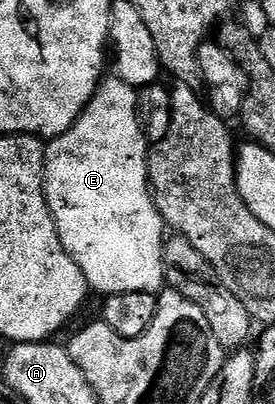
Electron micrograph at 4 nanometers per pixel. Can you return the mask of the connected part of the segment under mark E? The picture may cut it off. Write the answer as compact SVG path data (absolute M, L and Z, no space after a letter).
M108 75L101 80L95 95L82 111L79 119L62 135L51 138L44 151L44 194L52 212L58 235L62 239L62 247L78 263L82 275L86 275L89 290L93 294L107 295L122 291L146 291L159 294L166 285L164 271L164 243L166 240L166 226L158 207L152 198L152 190L148 187L148 151L150 142L144 137L144 132L138 119L138 89L137 86L126 83L119 75Z

